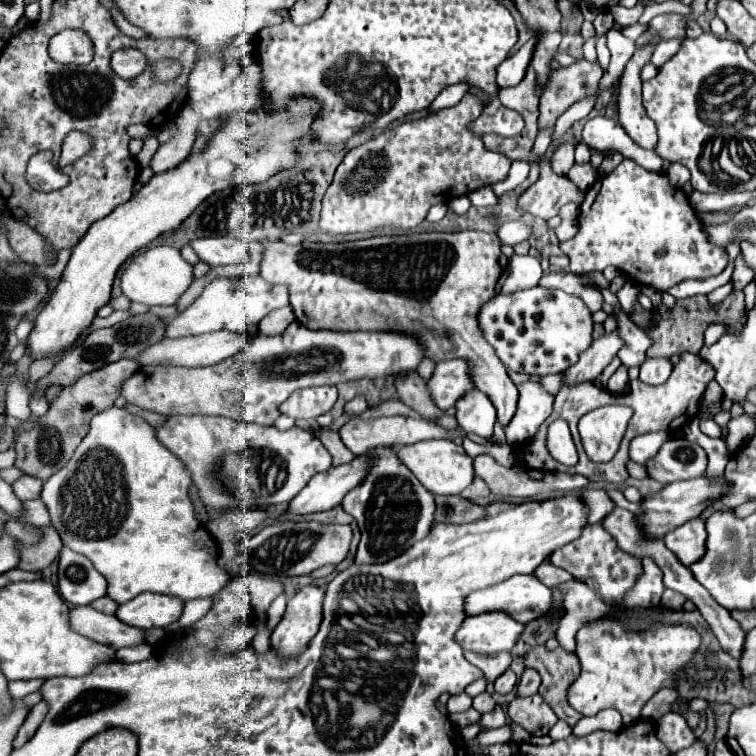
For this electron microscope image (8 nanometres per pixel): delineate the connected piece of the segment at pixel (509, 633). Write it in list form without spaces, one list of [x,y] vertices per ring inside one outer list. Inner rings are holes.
[[[487,611],[475,617],[467,617],[457,631],[457,643],[463,649],[493,655],[501,651],[511,651],[519,641],[525,625],[515,621],[505,611]]]

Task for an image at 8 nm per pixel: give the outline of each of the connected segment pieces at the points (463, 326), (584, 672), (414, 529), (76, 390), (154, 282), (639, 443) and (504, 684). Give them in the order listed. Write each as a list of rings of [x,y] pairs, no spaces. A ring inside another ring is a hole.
[[[461,231],[461,233],[411,233],[393,237],[371,237],[353,243],[299,243],[287,245],[283,241],[263,239],[261,277],[271,285],[287,285],[289,303],[299,323],[305,327],[331,327],[335,331],[393,331],[419,341],[423,355],[435,363],[449,359],[465,359],[471,369],[475,389],[485,391],[497,409],[497,421],[507,425],[517,407],[517,387],[507,375],[507,367],[495,359],[495,351],[487,347],[479,327],[475,325],[475,311],[491,295],[499,293],[499,281],[505,267],[501,241],[495,233]],[[329,257],[329,275],[321,275],[323,259]]]
[[[597,619],[577,631],[577,657],[581,661],[581,673],[567,691],[567,701],[581,715],[595,715],[603,709],[617,709],[623,715],[623,725],[635,723],[641,717],[643,705],[661,689],[675,687],[675,673],[679,673],[699,649],[701,637],[691,625],[653,625],[645,633],[629,633],[621,623],[609,619]]]
[[[373,447],[367,451],[369,471],[361,485],[353,487],[341,501],[341,507],[357,521],[361,543],[357,547],[355,563],[385,563],[399,557],[403,551],[421,541],[433,521],[433,495],[419,483],[419,479],[401,463],[393,447]]]
[[[119,359],[115,363],[109,363],[107,367],[101,367],[79,377],[73,385],[63,387],[59,397],[49,405],[49,411],[43,417],[39,417],[31,431],[15,431],[17,433],[15,467],[41,481],[47,481],[55,471],[63,469],[71,459],[73,451],[77,449],[77,445],[87,435],[91,417],[101,413],[103,409],[109,409],[115,403],[115,399],[121,395],[121,385],[137,369],[139,363],[135,363],[135,359]]]
[[[159,245],[143,253],[137,253],[131,259],[131,263],[127,265],[121,277],[121,289],[123,289],[123,295],[127,295],[131,301],[143,303],[147,307],[175,305],[177,299],[189,289],[191,281],[193,281],[193,265],[181,257],[179,249]]]
[[[653,431],[653,433],[645,433],[639,435],[631,441],[629,445],[629,457],[635,463],[645,463],[651,455],[655,455],[655,451],[659,451],[659,447],[669,439],[667,431]]]
[[[507,669],[507,671],[495,681],[495,691],[499,691],[499,693],[509,693],[509,691],[515,689],[515,681],[517,681],[515,673],[513,673],[511,669]]]

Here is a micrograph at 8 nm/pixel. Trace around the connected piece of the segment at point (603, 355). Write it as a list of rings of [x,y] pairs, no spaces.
[[[617,329],[593,341],[591,347],[579,355],[579,361],[565,371],[565,385],[597,379],[597,375],[613,361],[613,357],[621,347],[623,347],[623,339],[619,337]]]

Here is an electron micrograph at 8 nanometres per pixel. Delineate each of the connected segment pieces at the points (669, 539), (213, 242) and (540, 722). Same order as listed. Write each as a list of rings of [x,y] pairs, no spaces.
[[[691,519],[691,523],[683,523],[681,527],[669,531],[665,537],[665,547],[669,551],[675,553],[675,557],[685,565],[693,565],[697,563],[707,547],[705,547],[705,541],[707,541],[707,531],[705,531],[705,523],[701,519]]]
[[[203,237],[191,241],[191,247],[211,267],[217,265],[241,265],[249,261],[249,249],[237,237]]]
[[[531,695],[527,699],[513,699],[507,709],[513,723],[521,725],[531,735],[547,735],[549,729],[557,723],[557,715],[543,703],[541,695]]]

